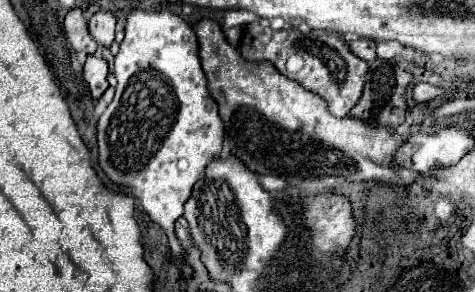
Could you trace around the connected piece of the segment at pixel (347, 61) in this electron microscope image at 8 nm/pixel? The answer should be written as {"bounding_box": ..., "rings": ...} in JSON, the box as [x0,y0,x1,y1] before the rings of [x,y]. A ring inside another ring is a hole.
{"bounding_box":[240,22,368,118],"rings":[[[252,22],[244,28],[242,40],[240,40],[240,52],[244,58],[252,62],[268,60],[272,62],[284,76],[296,80],[302,88],[318,94],[324,98],[330,106],[330,114],[336,118],[348,116],[350,108],[360,100],[368,64],[352,54],[348,42],[334,32],[302,32],[302,30],[272,30],[262,28],[258,22]],[[298,54],[304,58],[304,68],[298,74],[290,74],[286,70],[288,56]]]}

